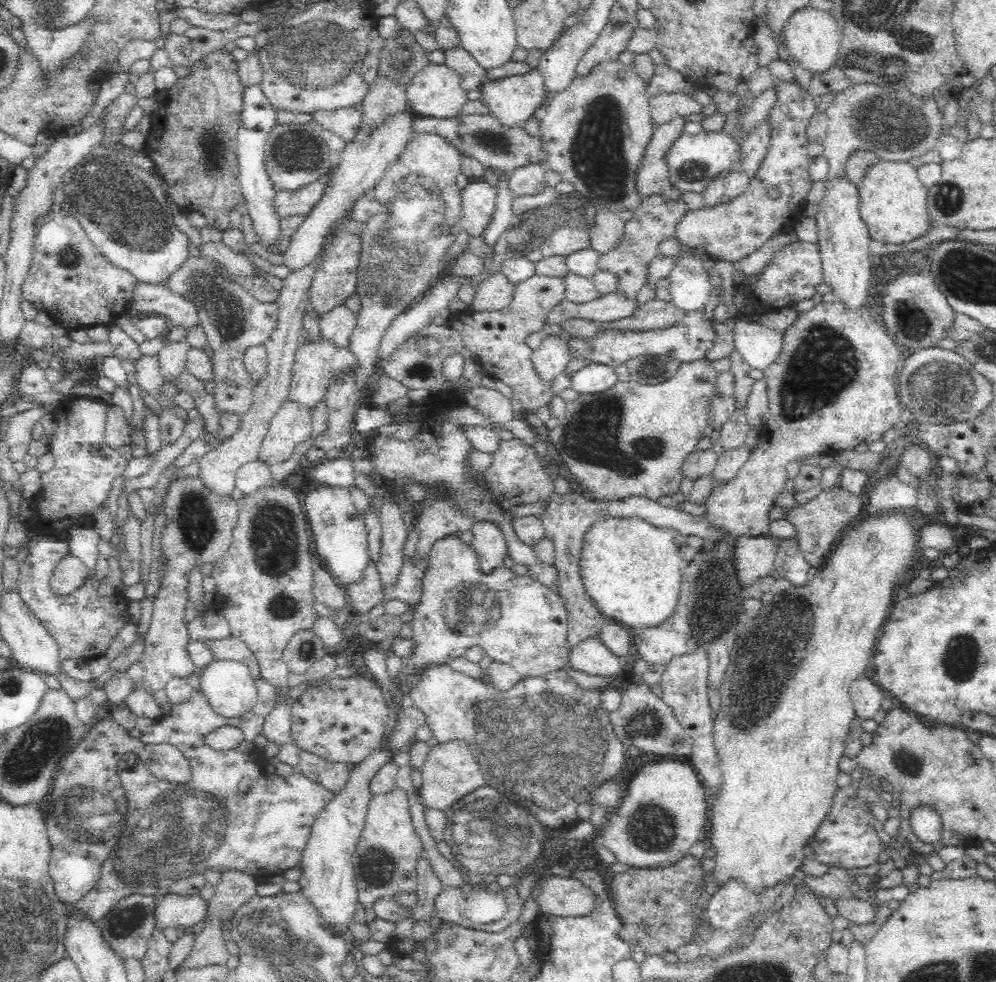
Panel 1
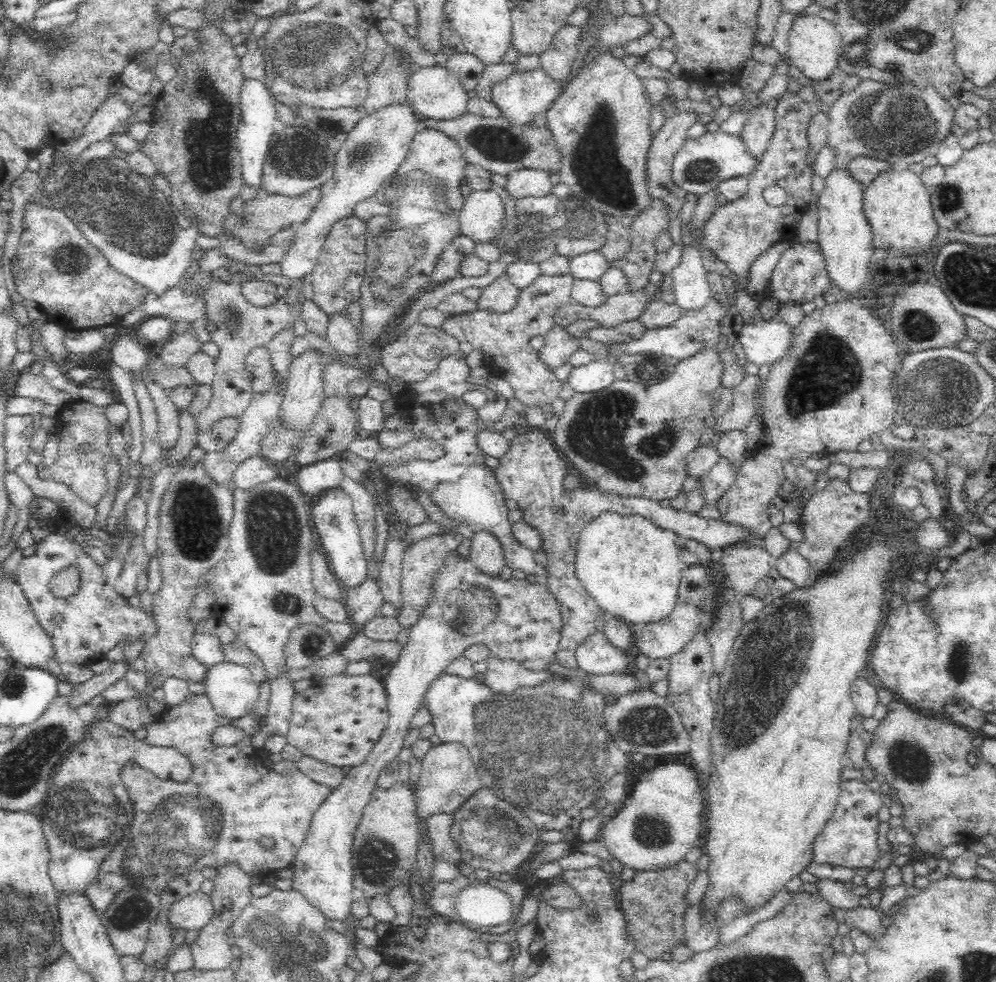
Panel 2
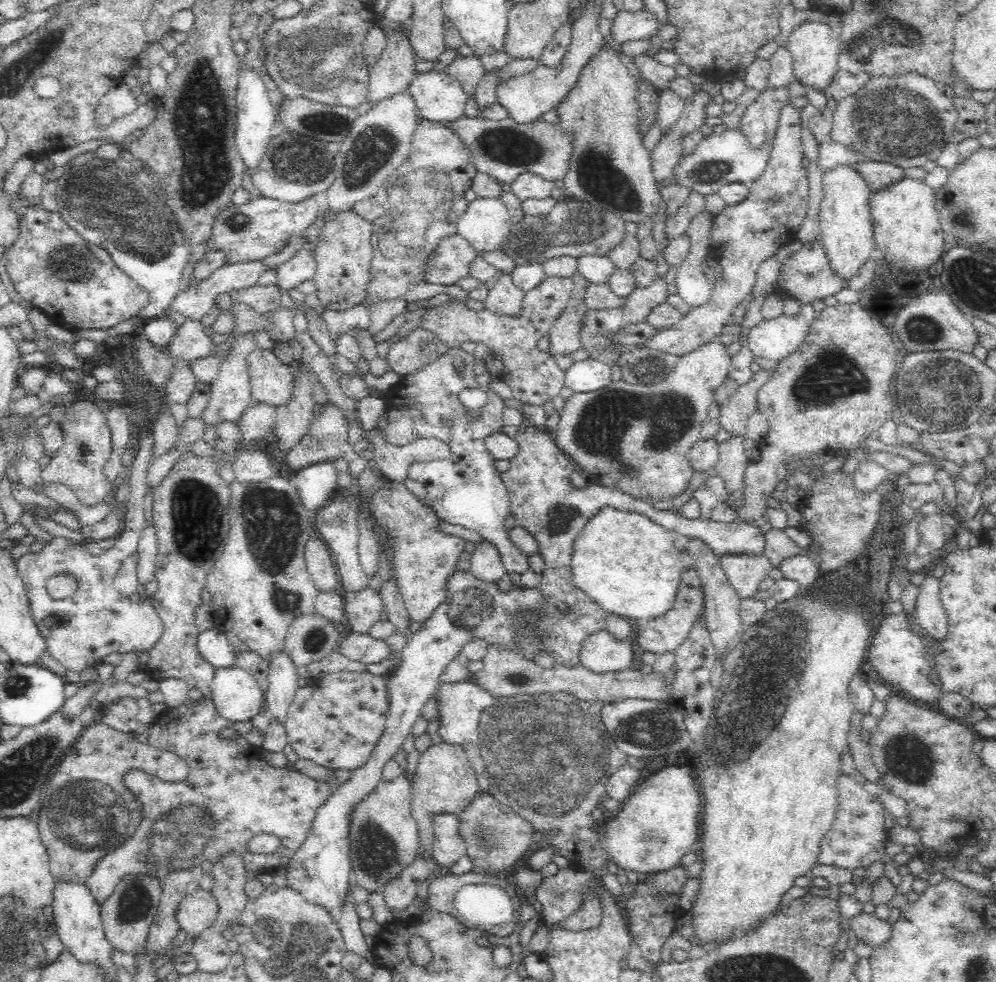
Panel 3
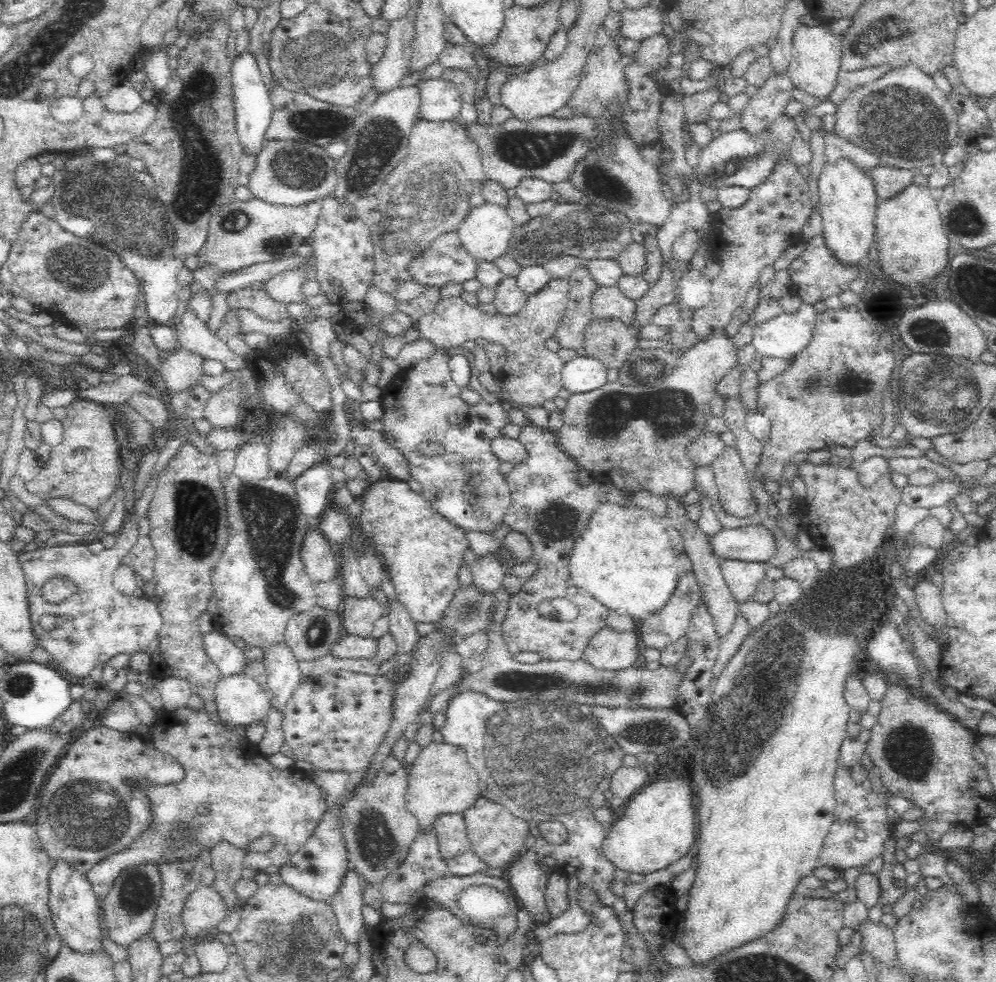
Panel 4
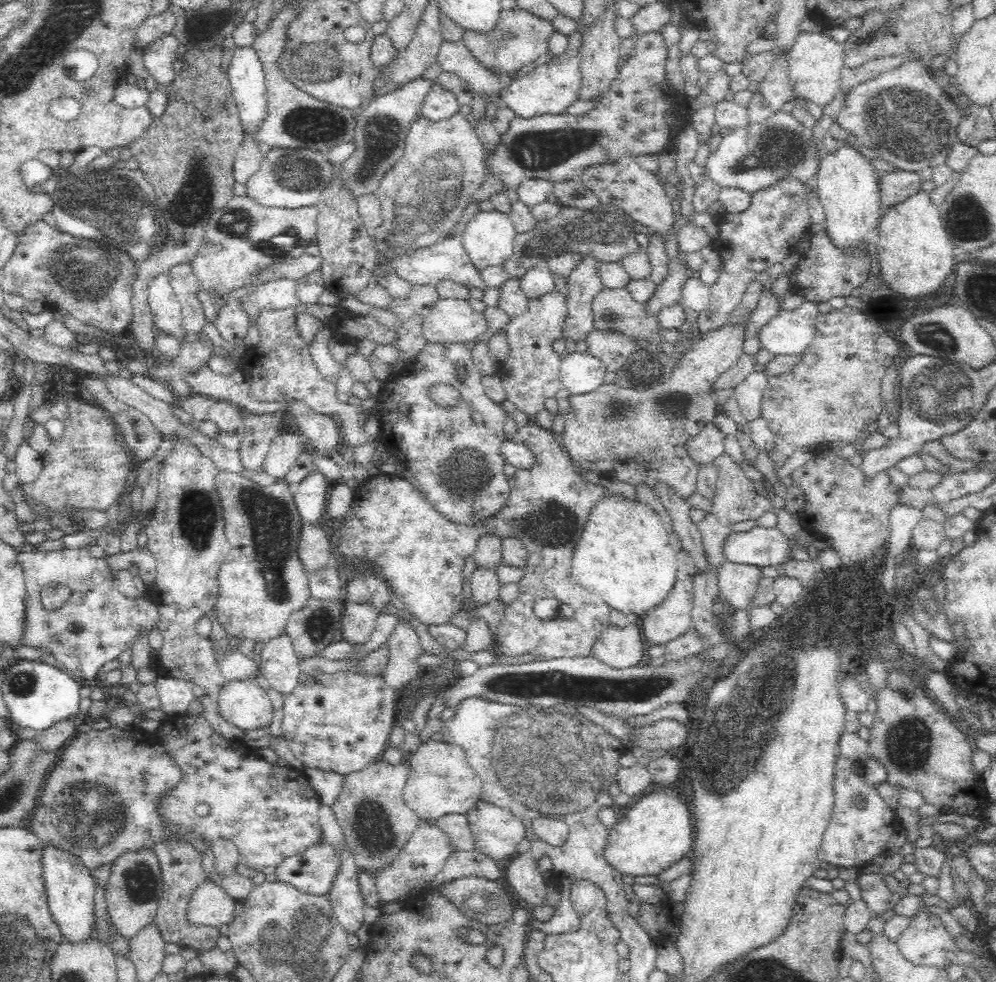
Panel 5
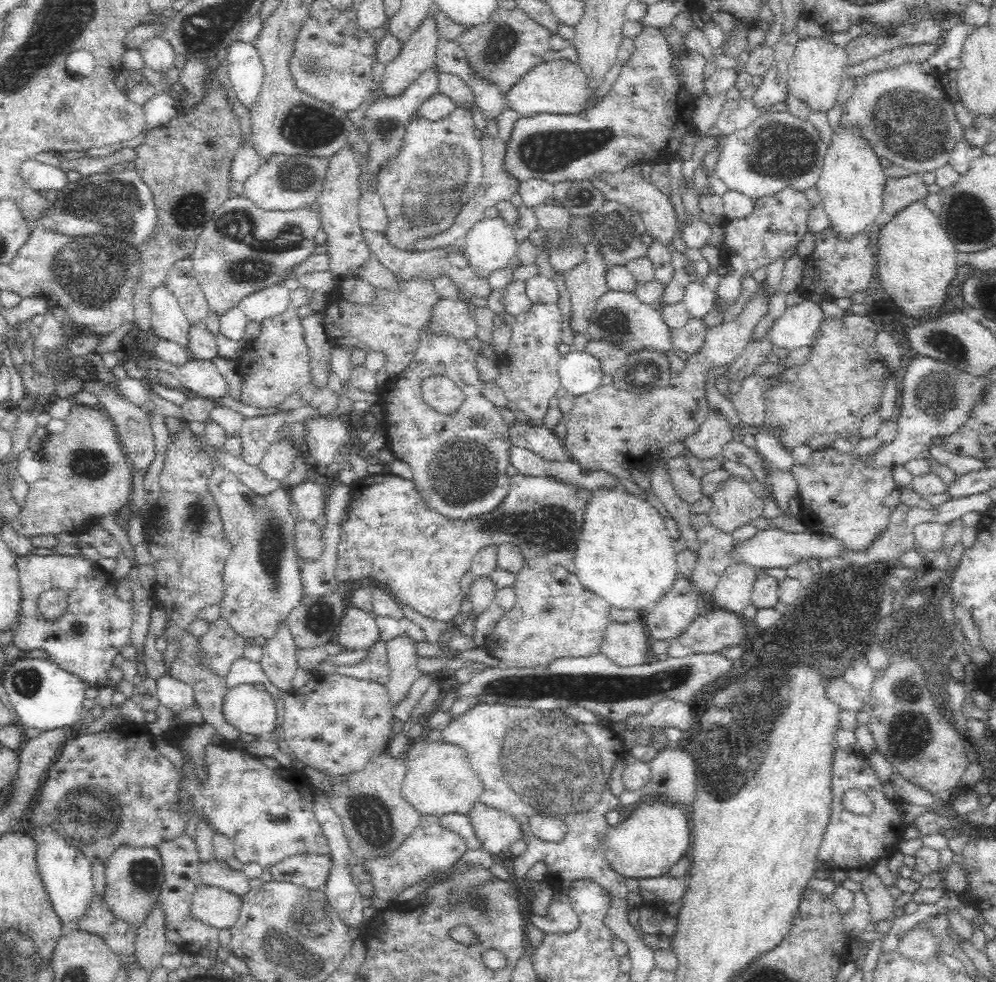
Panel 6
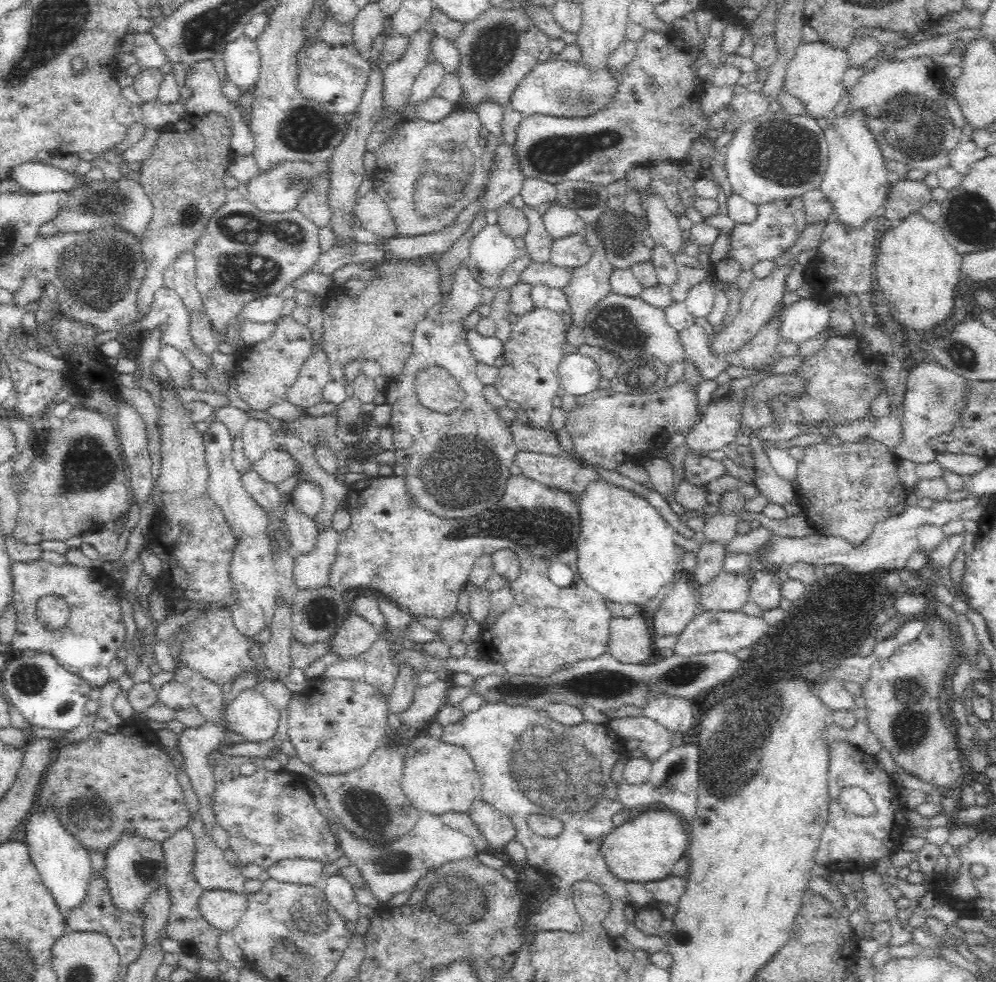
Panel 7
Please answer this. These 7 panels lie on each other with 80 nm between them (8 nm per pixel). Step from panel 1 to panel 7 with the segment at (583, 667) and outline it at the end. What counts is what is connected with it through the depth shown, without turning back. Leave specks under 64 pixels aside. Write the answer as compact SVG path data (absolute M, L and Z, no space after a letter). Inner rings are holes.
M638 611L627 617L612 618L606 650L622 663L640 664L650 658L653 640L647 613Z

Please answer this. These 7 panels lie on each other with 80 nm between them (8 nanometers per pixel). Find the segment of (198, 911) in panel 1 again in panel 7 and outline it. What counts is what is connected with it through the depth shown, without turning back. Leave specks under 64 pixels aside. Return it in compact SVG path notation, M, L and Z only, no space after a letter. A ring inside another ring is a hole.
M228 890L204 891L201 897L201 912L204 919L220 931L231 932L249 910L246 892Z

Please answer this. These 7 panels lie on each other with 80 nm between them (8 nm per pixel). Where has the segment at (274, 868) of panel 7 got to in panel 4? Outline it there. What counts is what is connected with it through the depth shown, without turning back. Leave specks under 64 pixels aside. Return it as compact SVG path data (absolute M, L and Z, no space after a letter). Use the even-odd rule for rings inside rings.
M337 809L326 810L322 814L322 820L318 824L314 836L310 837L296 854L290 857L288 862L278 867L279 875L284 884L288 884L293 890L312 899L329 902L336 894L340 882L342 882L349 858L341 837Z

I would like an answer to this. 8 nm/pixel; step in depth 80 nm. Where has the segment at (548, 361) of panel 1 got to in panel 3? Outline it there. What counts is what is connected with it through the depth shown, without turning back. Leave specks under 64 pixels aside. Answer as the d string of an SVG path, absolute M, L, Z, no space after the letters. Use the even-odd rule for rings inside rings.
M578 270L574 271L570 277L572 290L568 306L554 322L548 336L550 353L554 356L570 355L582 348L580 328L582 328L589 310L584 296L586 296L586 288L590 286L591 282Z

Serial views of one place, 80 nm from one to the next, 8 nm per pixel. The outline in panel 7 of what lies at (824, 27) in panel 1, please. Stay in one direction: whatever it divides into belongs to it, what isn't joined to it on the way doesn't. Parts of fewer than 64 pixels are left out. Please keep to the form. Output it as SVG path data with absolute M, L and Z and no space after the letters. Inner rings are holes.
M820 41L803 42L795 50L794 58L787 67L783 89L805 106L806 114L815 119L830 119L834 106L838 104L840 96L845 93L842 81L849 67L848 63L848 53L844 50L836 50Z

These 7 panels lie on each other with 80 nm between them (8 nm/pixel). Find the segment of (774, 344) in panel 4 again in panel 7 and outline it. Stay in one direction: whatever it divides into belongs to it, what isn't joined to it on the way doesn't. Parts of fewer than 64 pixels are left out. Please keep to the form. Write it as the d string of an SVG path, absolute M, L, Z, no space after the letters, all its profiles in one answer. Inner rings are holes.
M812 296L784 307L782 340L794 344L813 339L830 322L830 309L826 302Z

